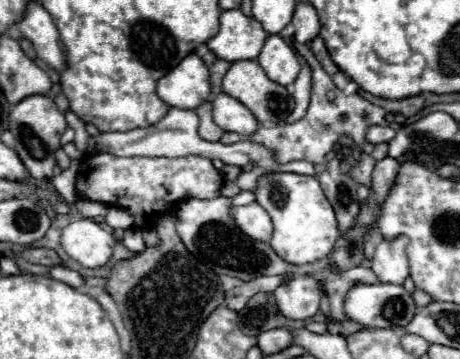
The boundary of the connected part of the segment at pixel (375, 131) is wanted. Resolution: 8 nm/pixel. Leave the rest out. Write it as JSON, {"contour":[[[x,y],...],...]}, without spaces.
{"contour":[[[369,126],[369,130],[367,130],[367,142],[371,142],[371,144],[389,142],[393,136],[395,136],[395,130],[389,126]]]}

